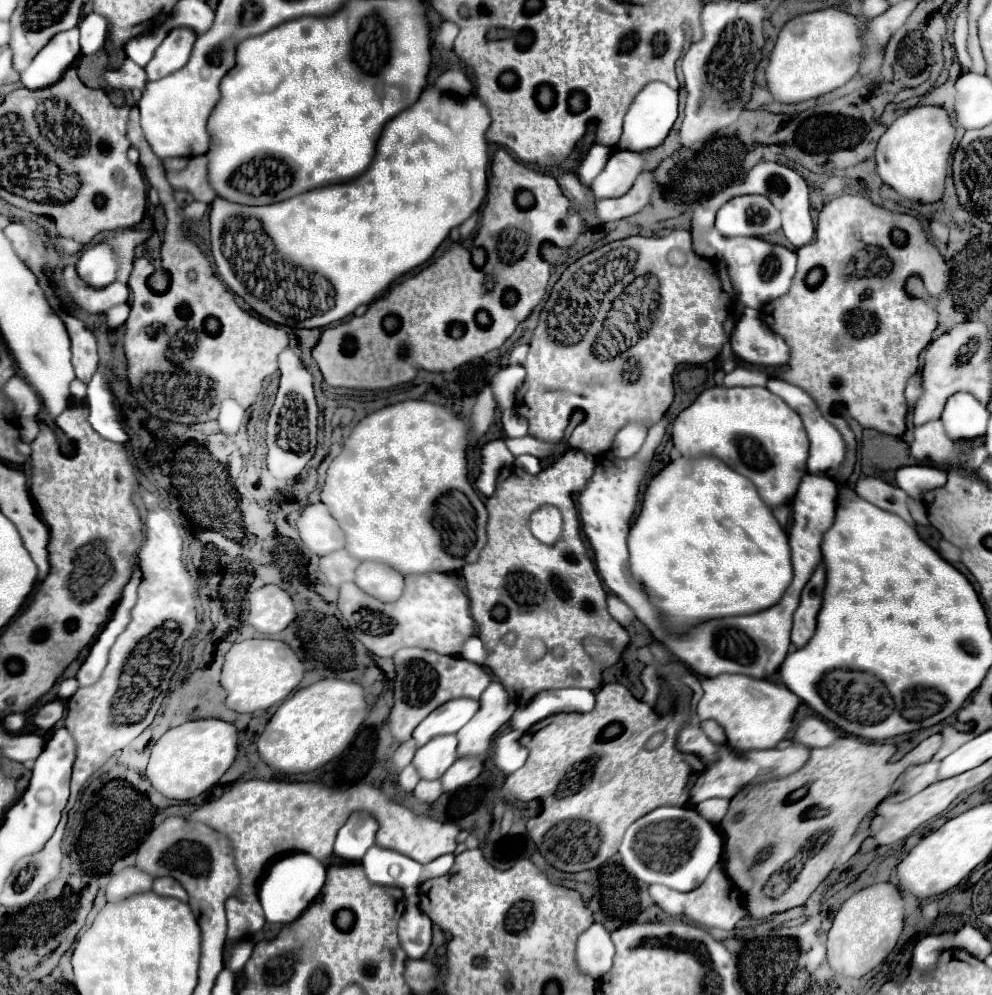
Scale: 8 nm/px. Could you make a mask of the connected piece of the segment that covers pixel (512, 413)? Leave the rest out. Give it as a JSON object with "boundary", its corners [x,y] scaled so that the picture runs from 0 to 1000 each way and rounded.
{"boundary":[[[518,410],[506,414],[505,424],[511,439],[532,437],[531,422],[524,419]]]}

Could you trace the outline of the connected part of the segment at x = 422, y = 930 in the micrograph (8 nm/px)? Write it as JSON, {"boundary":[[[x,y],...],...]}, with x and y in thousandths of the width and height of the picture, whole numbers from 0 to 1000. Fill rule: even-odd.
{"boundary":[[[422,899],[409,903],[407,920],[401,930],[403,950],[407,952],[411,964],[425,964],[435,948],[435,926],[422,912]]]}

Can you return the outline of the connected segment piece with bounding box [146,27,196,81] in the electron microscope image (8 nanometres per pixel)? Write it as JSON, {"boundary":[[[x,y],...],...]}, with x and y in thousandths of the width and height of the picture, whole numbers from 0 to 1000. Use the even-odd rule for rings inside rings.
{"boundary":[[[181,27],[181,29],[171,31],[171,35],[163,41],[163,45],[157,49],[155,59],[147,67],[149,81],[163,79],[163,77],[183,69],[192,59],[196,41],[198,41],[198,31],[194,31],[194,29]]]}

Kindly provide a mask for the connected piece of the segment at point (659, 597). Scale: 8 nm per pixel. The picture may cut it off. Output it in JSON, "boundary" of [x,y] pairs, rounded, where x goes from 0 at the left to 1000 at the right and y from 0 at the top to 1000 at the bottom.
{"boundary":[[[706,457],[706,461],[683,459],[653,485],[647,518],[643,518],[633,538],[633,554],[637,578],[645,580],[655,604],[671,620],[669,626],[677,634],[692,634],[712,622],[770,614],[770,610],[784,606],[794,586],[798,586],[792,534],[766,502],[756,481],[716,457]]]}

